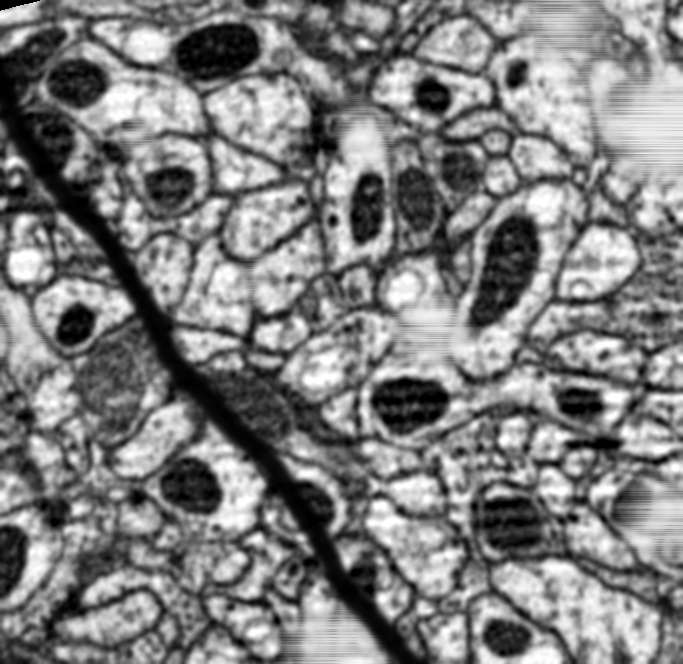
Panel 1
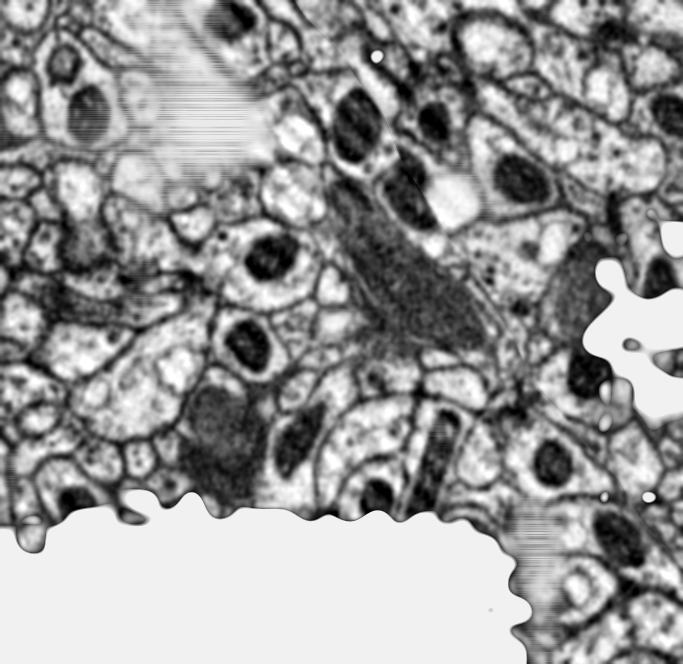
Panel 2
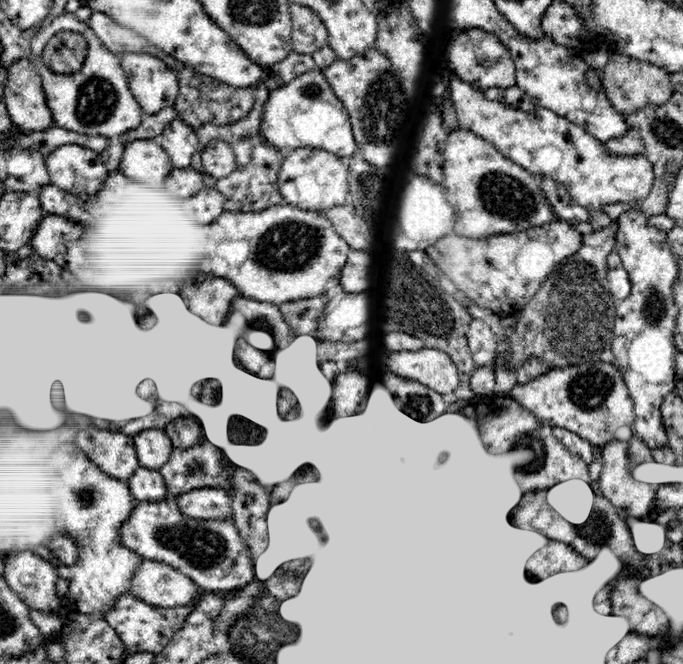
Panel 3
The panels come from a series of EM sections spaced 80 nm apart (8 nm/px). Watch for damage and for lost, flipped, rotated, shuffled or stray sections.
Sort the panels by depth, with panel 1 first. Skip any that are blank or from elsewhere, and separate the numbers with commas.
1, 3, 2

